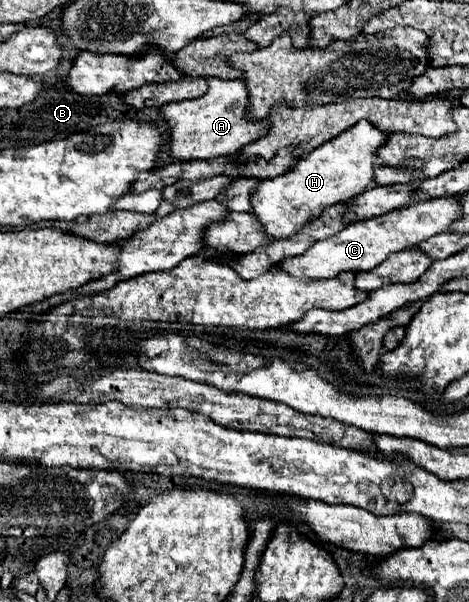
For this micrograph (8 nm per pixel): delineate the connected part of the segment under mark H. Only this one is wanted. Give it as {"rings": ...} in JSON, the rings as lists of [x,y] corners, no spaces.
{"rings":[[[360,121],[352,129],[344,131],[342,135],[334,137],[334,141],[326,141],[326,145],[320,145],[318,149],[310,151],[308,155],[300,157],[294,167],[290,167],[284,175],[274,177],[274,179],[264,179],[260,181],[258,187],[252,191],[252,213],[258,217],[258,221],[264,227],[264,233],[270,239],[282,239],[282,237],[292,237],[302,225],[306,225],[310,219],[318,217],[326,207],[344,203],[358,193],[366,191],[372,185],[372,165],[380,165],[380,159],[376,155],[376,149],[388,139],[388,133],[376,129],[368,121]]]}

